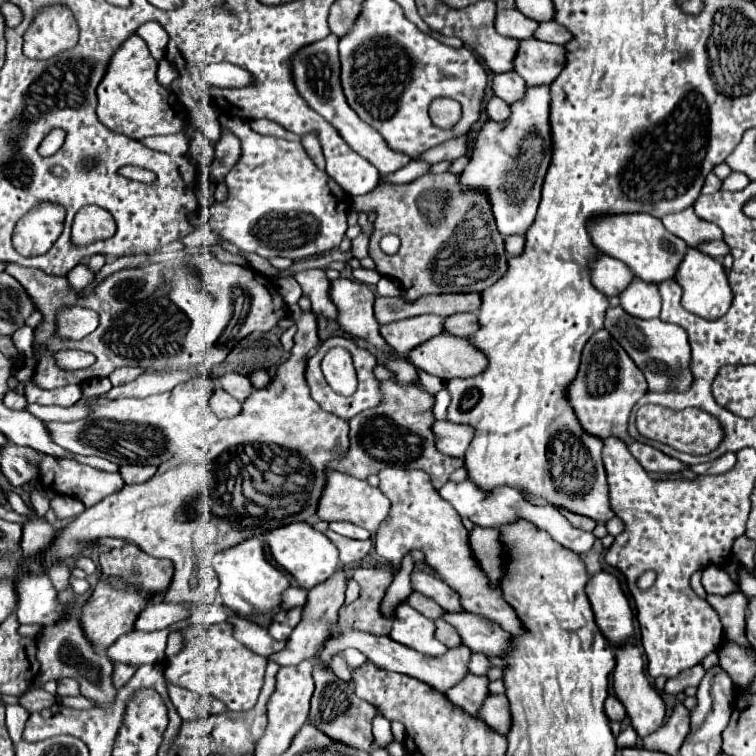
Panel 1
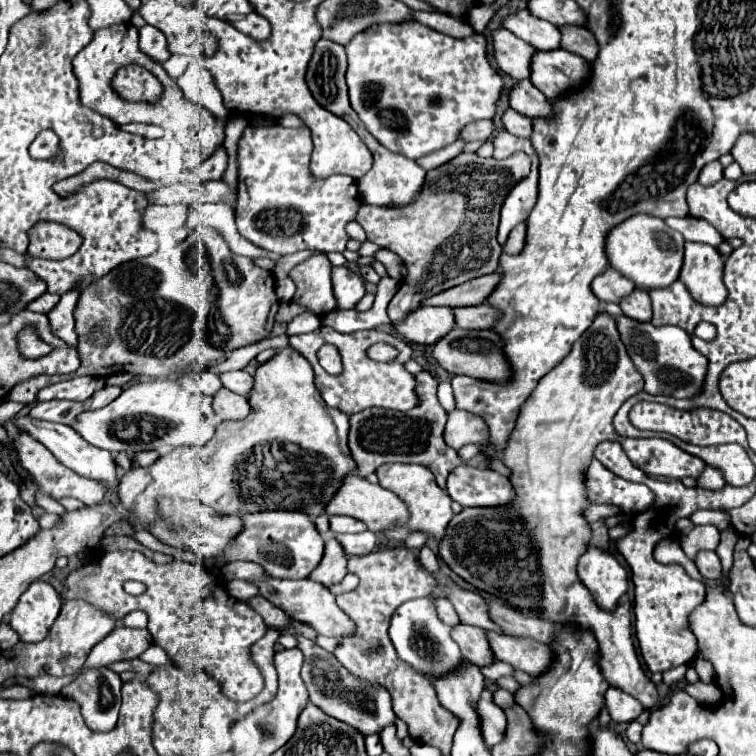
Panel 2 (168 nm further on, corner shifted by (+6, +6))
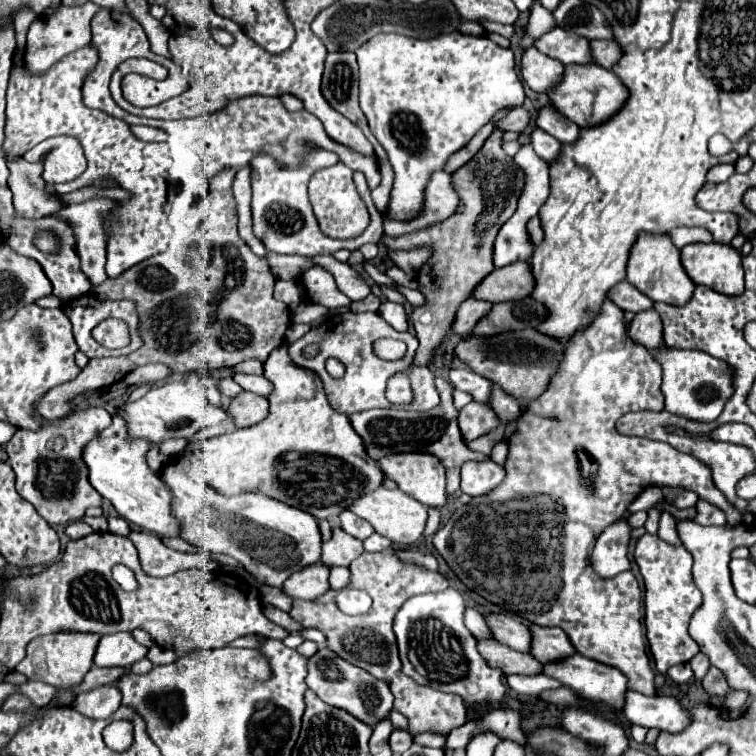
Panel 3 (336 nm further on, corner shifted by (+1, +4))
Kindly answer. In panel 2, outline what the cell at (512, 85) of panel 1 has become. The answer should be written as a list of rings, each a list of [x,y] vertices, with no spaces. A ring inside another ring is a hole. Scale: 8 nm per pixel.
[[[518,80],[510,90],[508,90],[508,98],[510,98],[510,106],[528,116],[550,116],[550,102],[548,98],[538,92],[538,88],[534,88],[534,84],[530,80]]]

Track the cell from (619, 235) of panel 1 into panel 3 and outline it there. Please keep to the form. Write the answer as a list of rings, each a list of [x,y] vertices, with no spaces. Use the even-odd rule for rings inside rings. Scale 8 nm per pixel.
[[[639,234],[635,246],[631,248],[631,258],[627,262],[627,280],[653,302],[665,302],[673,306],[685,306],[695,290],[695,282],[691,282],[691,278],[681,266],[679,248],[675,248],[667,234]]]

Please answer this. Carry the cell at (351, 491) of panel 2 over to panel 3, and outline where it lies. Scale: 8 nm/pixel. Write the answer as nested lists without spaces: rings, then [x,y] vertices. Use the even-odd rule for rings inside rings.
[[[379,488],[373,494],[365,494],[363,498],[359,498],[349,510],[355,512],[359,518],[367,520],[381,536],[405,546],[413,546],[423,536],[425,522],[427,522],[427,508],[415,498],[403,494],[401,490]]]

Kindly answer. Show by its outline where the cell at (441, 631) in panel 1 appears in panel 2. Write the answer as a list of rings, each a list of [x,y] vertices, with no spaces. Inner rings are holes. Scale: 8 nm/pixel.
[[[456,624],[452,628],[452,636],[454,636],[456,644],[460,646],[462,656],[466,660],[470,660],[472,664],[488,666],[494,660],[482,628],[474,628],[474,626],[466,626],[466,624]]]

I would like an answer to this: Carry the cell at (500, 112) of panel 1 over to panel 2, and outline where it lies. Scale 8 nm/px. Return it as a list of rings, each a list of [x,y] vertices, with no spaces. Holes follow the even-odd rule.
[[[506,108],[506,110],[504,110],[504,114],[502,114],[502,124],[504,124],[504,128],[506,128],[510,134],[516,134],[516,136],[530,138],[530,134],[532,134],[530,118],[514,112],[512,108]]]

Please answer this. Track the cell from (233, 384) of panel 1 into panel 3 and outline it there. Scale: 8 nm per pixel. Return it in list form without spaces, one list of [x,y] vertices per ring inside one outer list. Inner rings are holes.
[[[237,374],[233,376],[233,380],[243,388],[243,390],[249,390],[249,392],[255,392],[259,396],[269,396],[273,386],[271,382],[265,378],[265,376],[247,376],[247,374]]]

